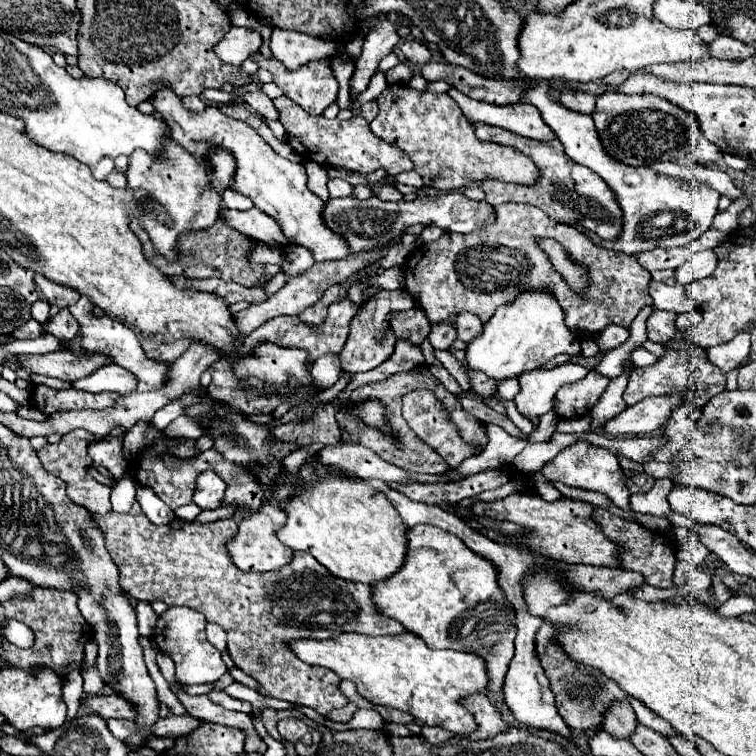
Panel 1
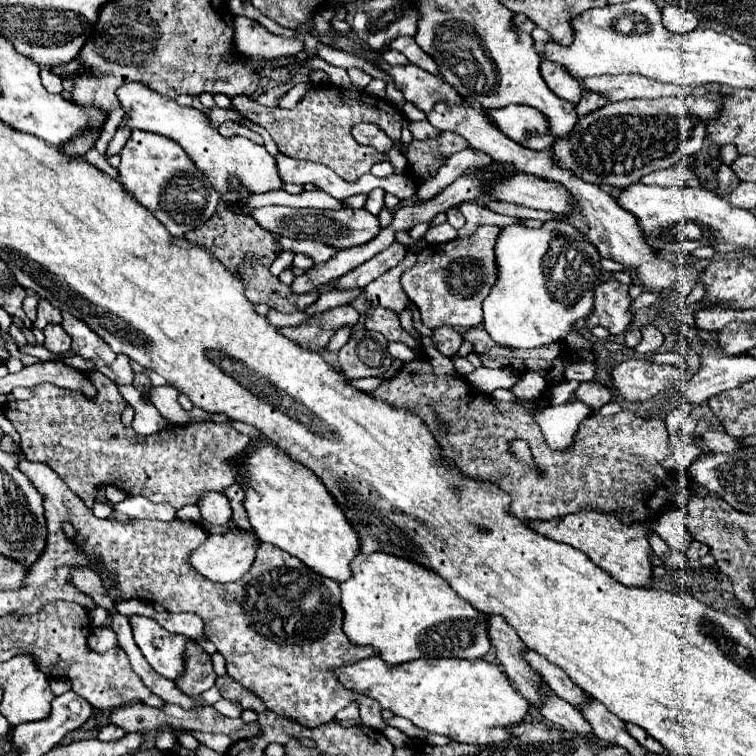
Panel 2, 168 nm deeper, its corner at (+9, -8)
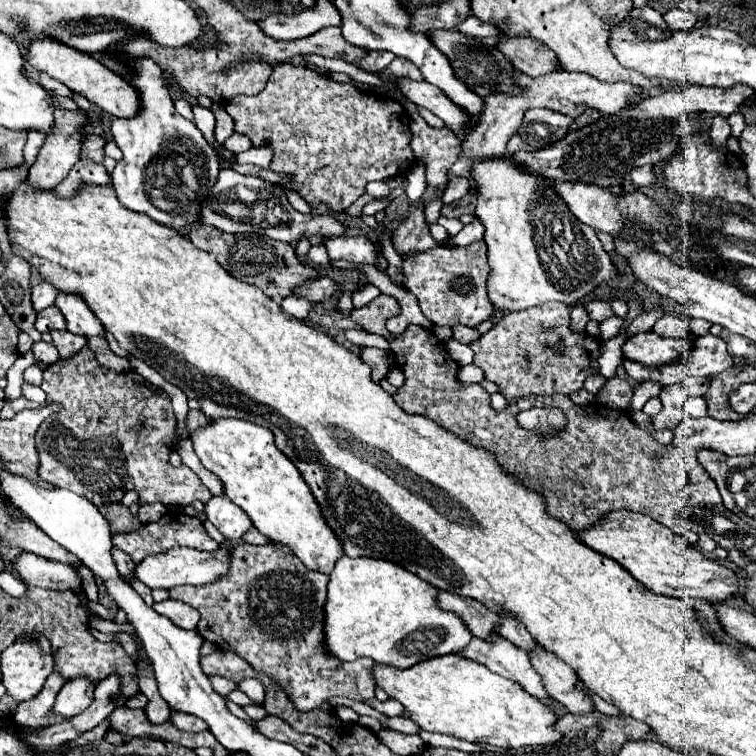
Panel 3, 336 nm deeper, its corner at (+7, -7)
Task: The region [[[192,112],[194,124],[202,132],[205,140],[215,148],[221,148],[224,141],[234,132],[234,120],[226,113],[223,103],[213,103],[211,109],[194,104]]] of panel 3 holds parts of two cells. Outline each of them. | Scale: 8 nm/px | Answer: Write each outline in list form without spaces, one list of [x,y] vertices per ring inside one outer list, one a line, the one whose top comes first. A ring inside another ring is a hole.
[[[213,103],[211,107],[212,113],[215,116],[214,138],[218,148],[223,147],[224,141],[234,132],[234,120],[230,114],[226,113],[223,103]]]
[[[194,104],[192,107],[192,112],[194,115],[194,124],[196,124],[198,130],[202,132],[205,140],[212,145],[212,147],[218,148],[214,138],[214,127],[215,127],[215,116],[212,110]]]

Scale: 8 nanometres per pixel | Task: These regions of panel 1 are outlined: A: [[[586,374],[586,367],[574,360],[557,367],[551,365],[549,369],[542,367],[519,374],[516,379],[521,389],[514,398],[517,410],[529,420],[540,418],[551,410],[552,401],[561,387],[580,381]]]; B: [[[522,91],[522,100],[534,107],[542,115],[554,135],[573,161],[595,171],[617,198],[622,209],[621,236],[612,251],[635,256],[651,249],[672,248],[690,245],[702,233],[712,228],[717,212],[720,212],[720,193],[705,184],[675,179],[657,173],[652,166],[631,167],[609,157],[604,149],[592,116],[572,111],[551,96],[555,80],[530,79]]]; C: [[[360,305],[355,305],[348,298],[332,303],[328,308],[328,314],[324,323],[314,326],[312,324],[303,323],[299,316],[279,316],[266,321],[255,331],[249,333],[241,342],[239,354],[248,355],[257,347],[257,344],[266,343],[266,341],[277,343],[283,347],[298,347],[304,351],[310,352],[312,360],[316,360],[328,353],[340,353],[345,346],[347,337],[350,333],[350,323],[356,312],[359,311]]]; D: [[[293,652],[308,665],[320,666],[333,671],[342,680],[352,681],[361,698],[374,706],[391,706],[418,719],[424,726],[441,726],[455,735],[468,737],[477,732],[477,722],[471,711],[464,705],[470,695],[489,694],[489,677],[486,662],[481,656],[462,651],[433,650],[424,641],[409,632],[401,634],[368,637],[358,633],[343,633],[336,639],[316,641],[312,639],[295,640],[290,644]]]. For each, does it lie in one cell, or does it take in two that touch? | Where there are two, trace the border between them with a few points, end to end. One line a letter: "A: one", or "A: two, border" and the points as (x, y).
A: one
B: one
C: one
D: one

